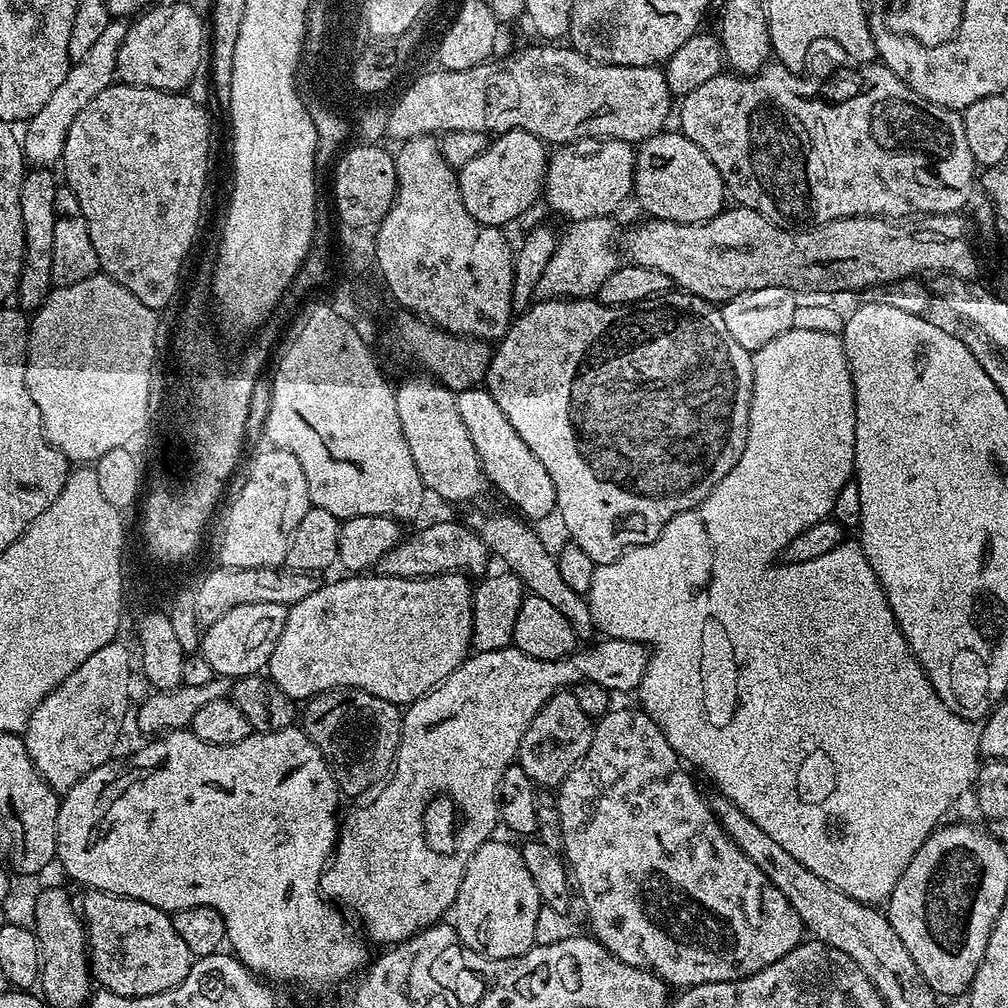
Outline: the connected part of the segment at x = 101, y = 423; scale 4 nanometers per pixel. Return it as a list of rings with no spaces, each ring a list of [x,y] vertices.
[[[97,274],[82,282],[74,282],[74,286],[65,288],[53,287],[44,303],[35,309],[28,329],[28,357],[24,360],[24,377],[26,390],[30,390],[30,398],[34,398],[34,406],[38,406],[38,414],[42,414],[44,437],[72,462],[95,462],[110,450],[118,450],[131,445],[132,439],[148,424],[148,403],[152,400],[152,363],[156,360],[156,316],[153,309],[142,306],[134,294],[130,294],[118,282],[108,276]]]

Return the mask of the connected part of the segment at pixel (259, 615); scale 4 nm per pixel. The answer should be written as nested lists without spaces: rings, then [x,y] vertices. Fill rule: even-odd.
[[[254,602],[228,608],[211,621],[213,624],[209,628],[207,625],[203,629],[199,651],[206,662],[210,662],[215,675],[239,678],[263,673],[286,626],[288,610],[289,605],[278,602]]]

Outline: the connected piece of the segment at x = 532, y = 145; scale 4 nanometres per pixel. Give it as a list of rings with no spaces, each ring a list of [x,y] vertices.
[[[526,130],[499,133],[478,158],[458,169],[466,210],[475,220],[489,226],[505,226],[518,219],[535,200],[541,199],[549,155],[544,141]]]

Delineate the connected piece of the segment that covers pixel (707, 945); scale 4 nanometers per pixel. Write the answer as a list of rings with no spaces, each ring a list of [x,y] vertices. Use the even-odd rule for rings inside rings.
[[[616,706],[595,721],[590,750],[572,767],[570,774],[566,774],[566,778],[558,786],[560,836],[564,839],[562,855],[568,866],[571,883],[578,893],[578,900],[584,903],[584,908],[588,911],[591,935],[610,955],[617,956],[622,962],[635,968],[653,972],[659,980],[669,986],[677,984],[677,989],[680,990],[692,988],[696,984],[730,982],[741,980],[750,974],[758,974],[758,970],[790,954],[790,950],[797,948],[806,936],[804,923],[798,918],[790,902],[782,898],[782,890],[773,886],[766,874],[762,874],[762,870],[758,870],[758,866],[754,866],[754,862],[750,862],[750,858],[746,858],[746,854],[738,850],[735,840],[724,833],[723,827],[716,821],[716,815],[712,813],[711,803],[706,796],[704,800],[703,794],[696,789],[691,774],[693,775],[682,763],[679,754],[670,746],[666,734],[662,734],[662,730],[643,710],[636,706]]]

